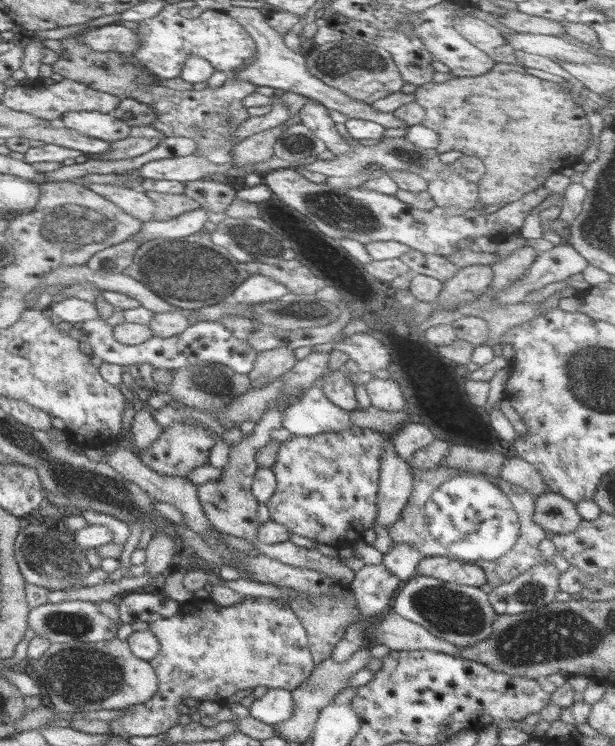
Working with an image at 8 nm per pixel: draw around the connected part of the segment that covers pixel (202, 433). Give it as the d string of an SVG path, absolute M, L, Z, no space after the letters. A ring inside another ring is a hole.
M175 422L171 426L163 428L157 439L153 439L151 444L139 450L139 460L143 466L147 466L163 476L179 476L186 478L187 472L192 472L197 466L208 464L207 456L209 449L212 447L212 440L209 433L199 427L197 423Z

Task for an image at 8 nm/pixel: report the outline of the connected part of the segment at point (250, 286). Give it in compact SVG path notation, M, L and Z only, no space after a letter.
M251 275L233 291L230 300L249 306L280 299L287 292L283 284L267 276Z

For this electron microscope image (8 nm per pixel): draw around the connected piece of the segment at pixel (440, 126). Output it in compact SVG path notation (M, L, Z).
M495 63L493 68L482 76L466 78L454 77L443 83L434 83L430 81L429 83L420 85L416 88L415 92L412 93L415 98L414 102L418 106L421 106L424 111L424 118L421 120L420 124L439 135L439 144L435 146L435 152L439 154L449 150L457 150L457 152L462 152L463 155L477 158L484 165L485 173L476 183L478 188L478 201L483 204L483 207L493 204L493 206L501 208L501 206L505 206L505 204L509 204L509 202L515 202L515 200L521 198L523 194L527 194L527 192L541 187L549 176L558 174L562 169L573 168L577 162L580 162L581 153L586 150L586 140L590 138L589 123L586 123L583 110L580 106L575 104L572 91L563 89L560 83L539 80L539 78L530 76L524 71L525 68L522 66Z

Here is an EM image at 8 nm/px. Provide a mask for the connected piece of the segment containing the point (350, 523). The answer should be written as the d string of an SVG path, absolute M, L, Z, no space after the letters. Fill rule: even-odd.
M359 427L313 436L295 436L279 443L275 462L270 466L276 480L271 499L265 503L269 519L281 524L290 535L305 537L314 544L340 549L350 548L363 540L366 530L373 528L376 518L379 460L383 454L385 436Z

